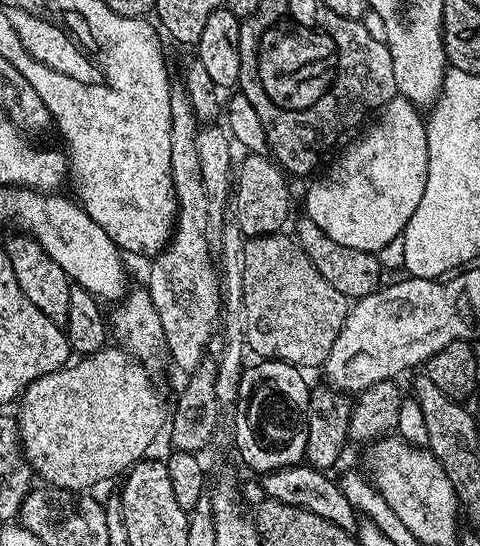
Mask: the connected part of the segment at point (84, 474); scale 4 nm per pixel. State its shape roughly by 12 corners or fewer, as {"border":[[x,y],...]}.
{"border":[[102,349],[22,391],[20,450],[86,490],[146,454],[130,354]]}

